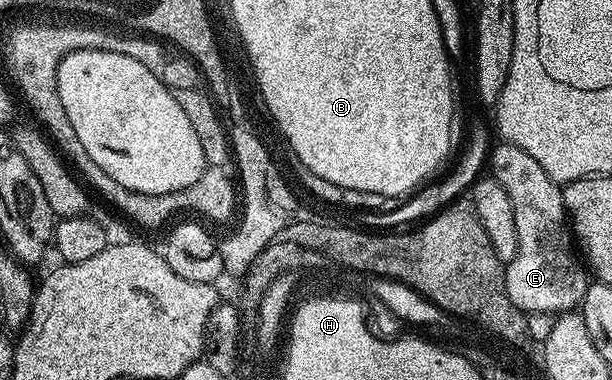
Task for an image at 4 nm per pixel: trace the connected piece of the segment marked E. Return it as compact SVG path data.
M503 140L497 141L491 147L492 170L491 177L498 180L498 184L510 196L512 201L512 215L514 228L518 236L518 248L514 260L507 263L504 279L506 292L518 310L530 314L551 314L559 316L565 312L572 312L583 303L590 285L590 274L574 245L574 235L570 229L568 210L564 206L564 191L546 172L542 172L542 164L530 156L530 152L522 152L514 144Z

